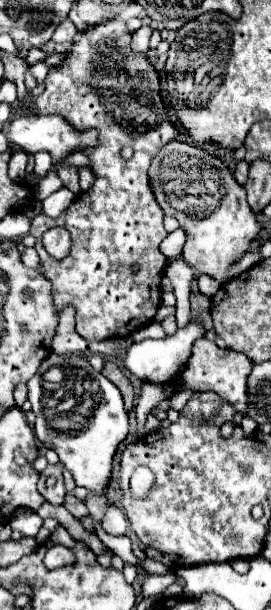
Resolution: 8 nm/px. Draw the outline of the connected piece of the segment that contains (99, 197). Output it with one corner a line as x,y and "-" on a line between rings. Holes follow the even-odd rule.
109,20
97,26
87,26
83,32
75,36
75,42
71,50
65,54
65,60
59,66
51,66
49,74
45,78
45,90
37,98
31,98
29,104
21,108
25,116
47,116
57,114
67,120
77,132
85,132
89,128
95,128
99,132
97,146
81,150
89,162
91,172
95,174
93,186
83,192
79,198
73,200
73,204
59,216
49,218
43,214
37,214
31,220
31,236
35,238
35,250
43,264
45,278
53,284
53,302
57,310
61,310
67,304
73,304
77,308
77,332
85,340
109,340
109,338
125,338
131,336
135,330
149,324
157,308
161,306
161,278
167,268
167,258
159,252
159,244
167,236
167,230
163,228
163,210
155,200
155,194
151,190
149,182
149,166
155,154
171,140
175,140
181,132
179,128
169,120
167,106
161,98
159,88
159,72
151,62
147,62
147,74
145,76
131,76
125,68
127,54
133,54
131,50
133,34
129,32
127,24
123,20
-
123,146
133,148
133,156
125,160
121,156
-
53,226
63,226
69,230
73,246
69,256
63,260
57,260
47,254
47,250
41,244
41,236
45,230

